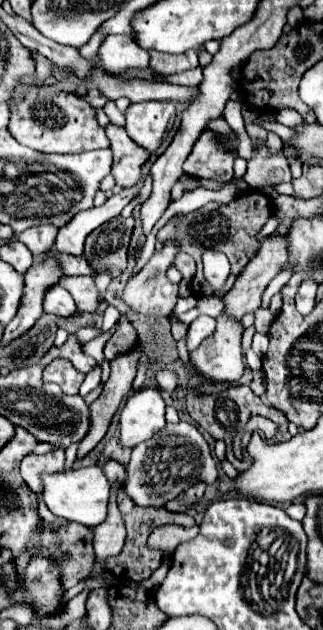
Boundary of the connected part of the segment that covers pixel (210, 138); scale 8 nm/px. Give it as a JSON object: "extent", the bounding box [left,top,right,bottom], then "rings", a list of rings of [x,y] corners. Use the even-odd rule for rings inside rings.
{"extent":[183,129,237,181],"rings":[[[205,129],[193,145],[183,171],[195,177],[209,177],[217,181],[229,181],[233,177],[233,163],[237,159],[237,151],[223,147],[225,141],[217,131]]]}

